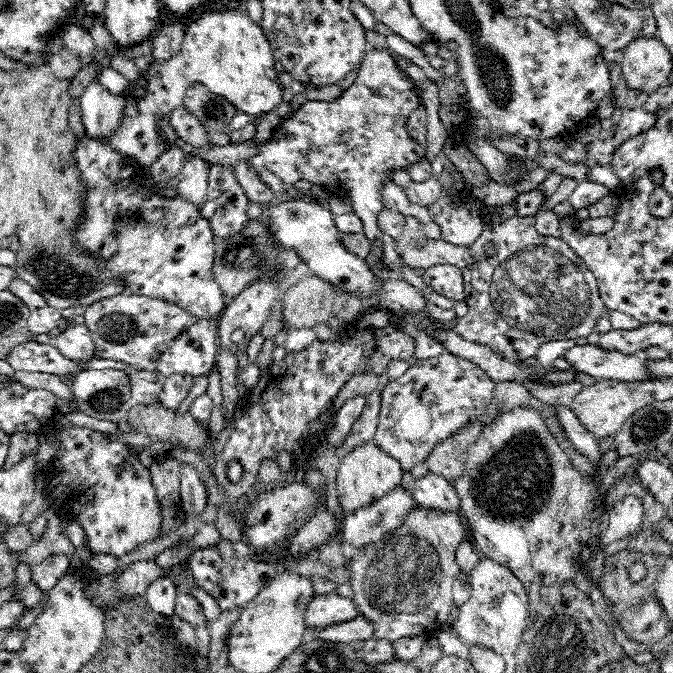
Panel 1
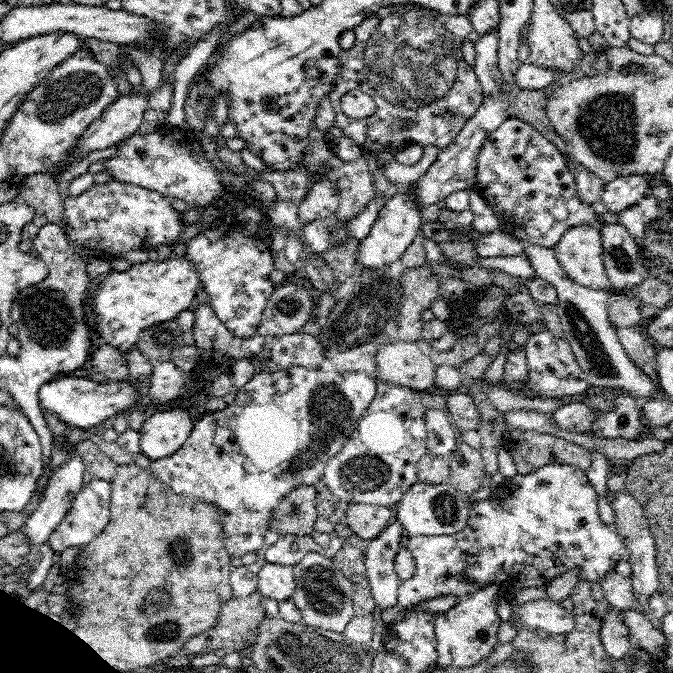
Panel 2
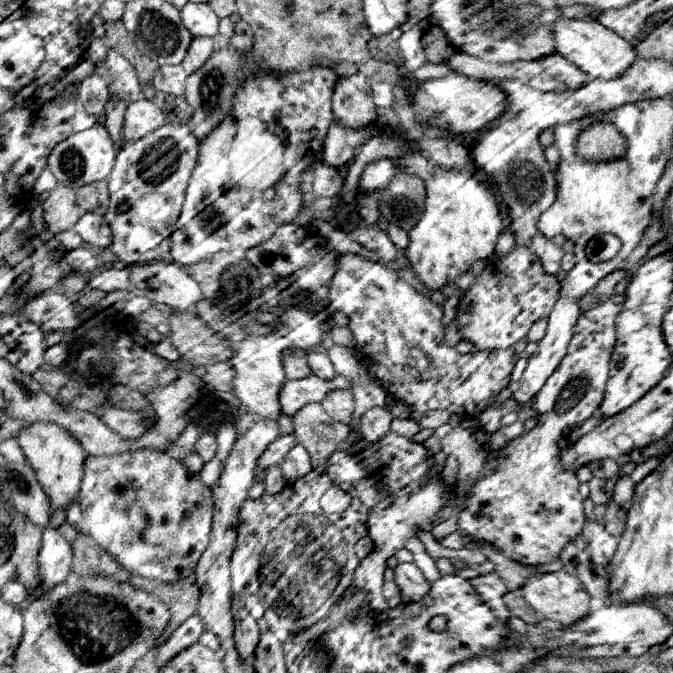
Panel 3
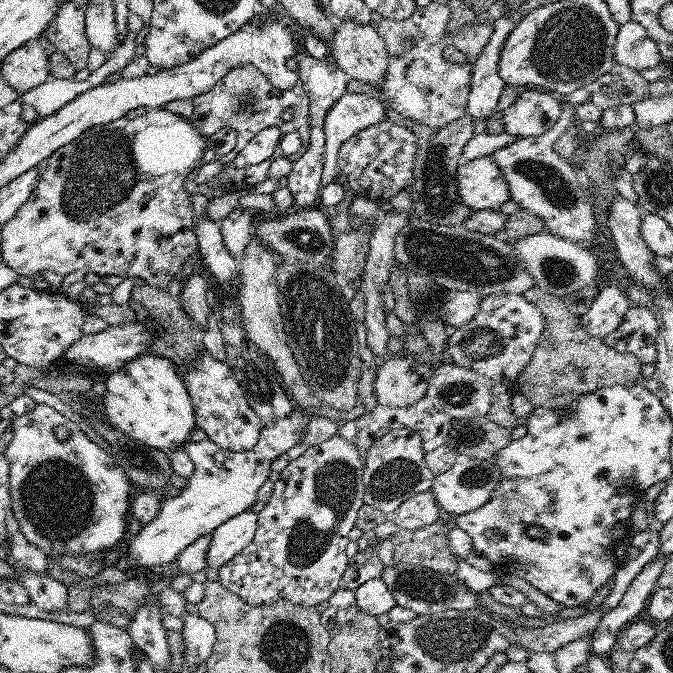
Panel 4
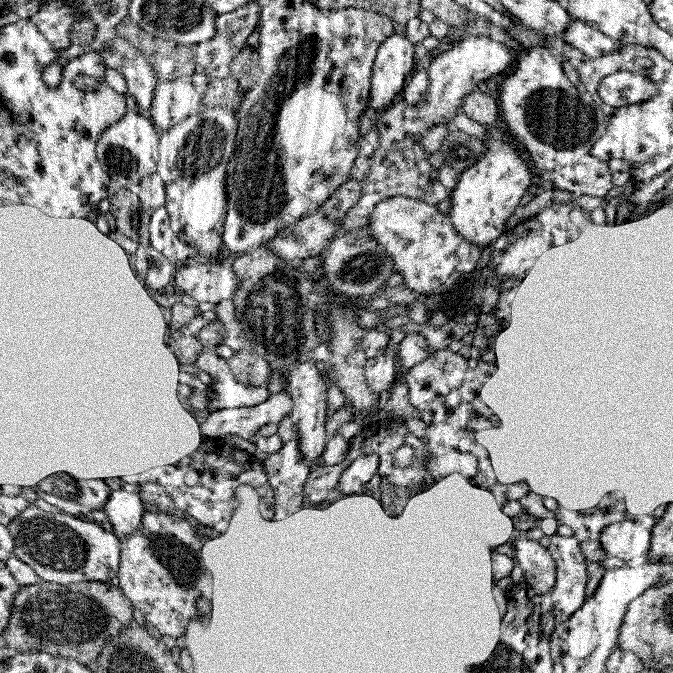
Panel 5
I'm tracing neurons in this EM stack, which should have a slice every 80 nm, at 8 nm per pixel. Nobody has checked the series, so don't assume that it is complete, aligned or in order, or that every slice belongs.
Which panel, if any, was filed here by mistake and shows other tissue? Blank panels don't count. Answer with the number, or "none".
none

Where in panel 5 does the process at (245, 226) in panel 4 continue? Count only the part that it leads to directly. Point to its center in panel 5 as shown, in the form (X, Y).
(380, 374)

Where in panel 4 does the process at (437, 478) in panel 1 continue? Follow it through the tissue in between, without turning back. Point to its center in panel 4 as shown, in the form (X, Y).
(485, 87)

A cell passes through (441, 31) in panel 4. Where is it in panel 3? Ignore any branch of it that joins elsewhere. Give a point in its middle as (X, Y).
(79, 645)

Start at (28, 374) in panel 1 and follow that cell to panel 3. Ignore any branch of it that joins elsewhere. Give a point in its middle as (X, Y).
(93, 93)

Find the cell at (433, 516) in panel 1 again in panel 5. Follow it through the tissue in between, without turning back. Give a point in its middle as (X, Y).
(61, 485)

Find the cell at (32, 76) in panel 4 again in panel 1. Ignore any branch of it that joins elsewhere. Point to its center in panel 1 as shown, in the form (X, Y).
(648, 66)

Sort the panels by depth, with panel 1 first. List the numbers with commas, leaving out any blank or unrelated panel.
1, 3, 2, 5, 4

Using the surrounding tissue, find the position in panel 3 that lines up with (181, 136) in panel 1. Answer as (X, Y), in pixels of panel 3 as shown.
(357, 181)

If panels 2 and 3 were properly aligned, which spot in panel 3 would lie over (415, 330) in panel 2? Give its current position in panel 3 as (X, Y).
(169, 315)

